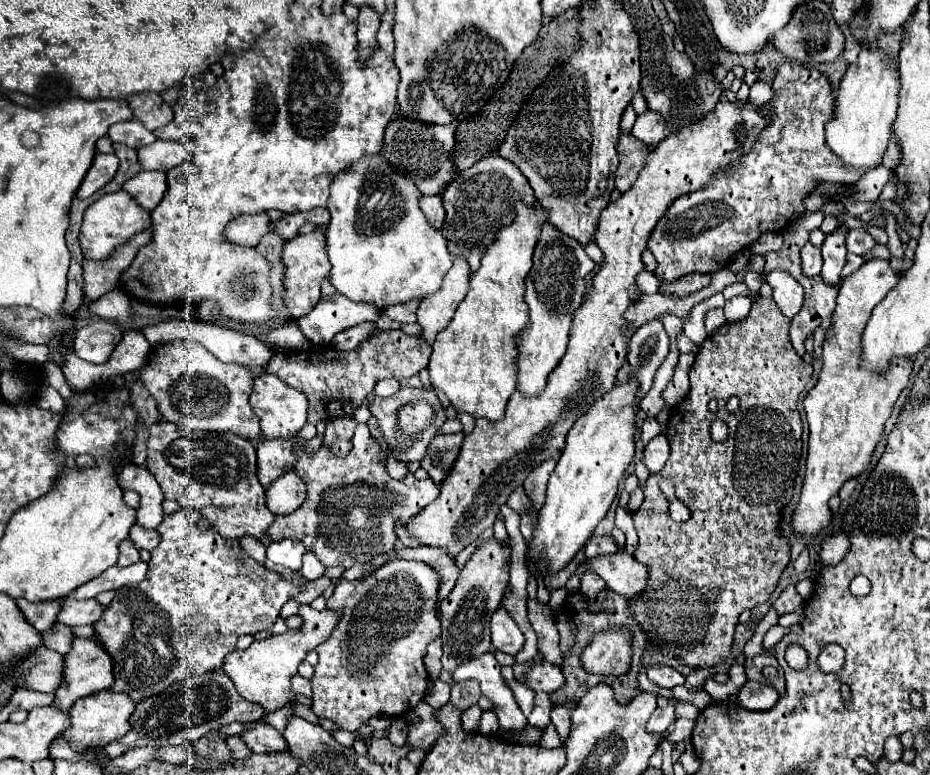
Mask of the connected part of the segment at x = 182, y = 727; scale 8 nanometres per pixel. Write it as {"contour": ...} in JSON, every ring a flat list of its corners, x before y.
{"contour":[[208,671,204,675,192,675,182,681,176,681,164,693,136,703,134,715,130,717,132,721,130,735,124,735,122,739,118,739,118,743,110,743,110,747,104,747,104,751,110,757,118,757,134,747,190,745,198,741,202,735,220,729,222,725,234,721,252,723,262,719,264,715,266,711,262,711,262,707,256,707,256,703,250,703,238,695,236,687,232,685,226,673]]}

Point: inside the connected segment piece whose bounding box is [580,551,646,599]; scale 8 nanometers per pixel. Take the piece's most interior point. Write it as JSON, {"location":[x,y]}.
{"location":[622,573]}

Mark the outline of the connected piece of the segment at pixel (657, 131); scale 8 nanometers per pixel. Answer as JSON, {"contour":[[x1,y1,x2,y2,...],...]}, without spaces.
{"contour":[[644,111,642,115,638,115,632,133,636,139,644,141,646,145,656,145,658,141,662,141,664,137,670,135,670,129,666,125,666,119,660,113,654,111]]}

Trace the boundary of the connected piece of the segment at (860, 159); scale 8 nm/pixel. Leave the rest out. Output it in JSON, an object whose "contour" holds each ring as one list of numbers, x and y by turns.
{"contour":[[864,47,858,61,848,67,848,71,840,81,834,103,834,117,826,123,826,145,846,167,852,167,856,171,880,167,882,155,890,141,892,123,896,119,896,107,898,107,898,67,890,67,878,47,872,47,870,51,866,51]]}

